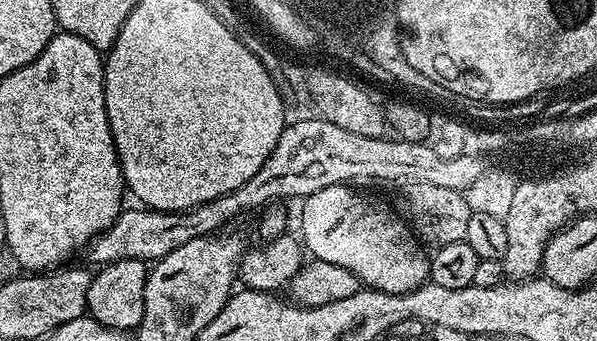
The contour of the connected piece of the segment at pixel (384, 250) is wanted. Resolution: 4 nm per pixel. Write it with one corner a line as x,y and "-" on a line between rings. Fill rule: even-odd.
344,183
333,184
329,188
320,189
314,195
308,195
300,204
301,235
303,247
310,251
313,259
331,261
331,265
343,265
343,269
351,269
355,277
359,277
366,288
387,293
407,293
411,289
423,286
429,279
430,256
425,255
423,248
417,244
409,227
385,203
376,203
369,195
360,195
352,191
352,186

